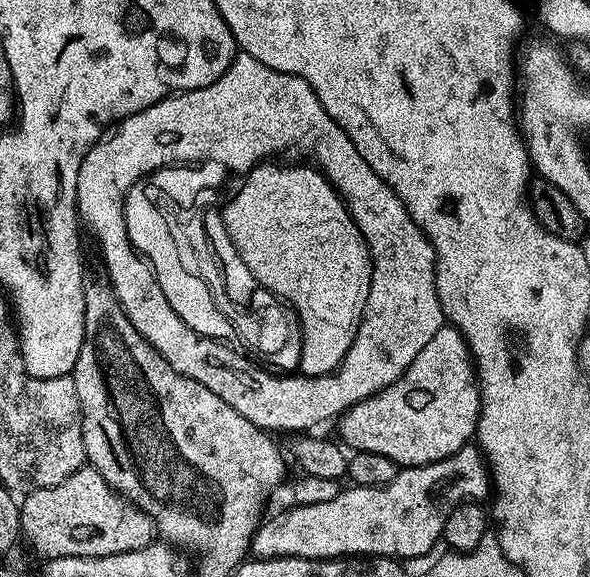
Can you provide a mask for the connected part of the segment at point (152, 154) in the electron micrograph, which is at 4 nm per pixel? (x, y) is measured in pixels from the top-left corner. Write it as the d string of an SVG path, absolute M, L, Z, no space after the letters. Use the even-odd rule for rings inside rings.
M238 52L231 67L215 83L207 87L199 87L195 91L186 93L172 93L159 103L147 107L123 120L106 136L87 151L83 163L79 167L77 180L77 216L80 224L91 236L97 240L101 248L101 261L105 264L104 276L108 284L112 285L113 293L119 299L127 319L179 371L179 375L187 375L195 379L195 383L203 383L207 391L215 391L223 403L227 403L243 419L251 419L259 428L266 431L282 429L285 433L298 434L300 431L309 431L312 425L320 421L332 422L340 418L354 405L379 391L383 391L391 383L395 383L411 367L415 355L431 343L435 331L446 324L445 312L439 303L439 295L435 287L437 274L437 256L433 245L425 238L425 232L418 227L415 219L407 211L407 207L395 195L395 191L386 181L381 181L371 167L367 167L367 159L355 151L355 143L323 111L323 103L311 91L311 87L303 79L295 75L287 75L259 63L249 53ZM294 149L302 153L302 158L308 159L316 168L324 173L325 177L337 188L337 193L345 200L345 209L351 215L355 227L363 235L369 245L369 257L373 260L373 274L371 275L371 291L367 295L367 307L363 311L363 319L359 323L359 331L343 359L339 363L336 373L306 377L304 375L278 375L268 368L260 369L252 365L241 353L228 349L225 341L215 341L212 337L200 337L175 311L171 311L169 297L163 295L163 287L153 274L149 262L138 253L127 235L125 222L125 196L131 191L135 182L158 169L181 167L186 163L200 163L203 161L218 161L226 170L233 169L238 175L244 175L256 165L262 164L266 159L273 159L276 153L285 153Z

